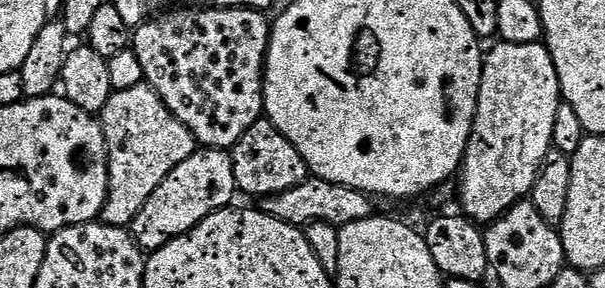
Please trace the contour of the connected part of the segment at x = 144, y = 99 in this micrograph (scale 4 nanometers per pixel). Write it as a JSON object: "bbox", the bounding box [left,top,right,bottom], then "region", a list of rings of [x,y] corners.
{"bbox":[100,83,196,227],"region":[[[145,83],[114,90],[102,108],[100,120],[110,160],[110,187],[101,220],[108,225],[128,227],[136,219],[140,207],[148,203],[148,195],[152,195],[184,159],[196,152],[196,142],[192,131],[168,111],[160,95]]]}

